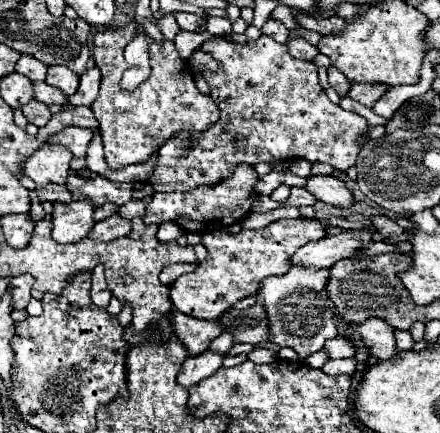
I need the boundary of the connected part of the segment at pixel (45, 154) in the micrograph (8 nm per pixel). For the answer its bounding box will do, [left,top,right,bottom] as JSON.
[24,144,70,186]

